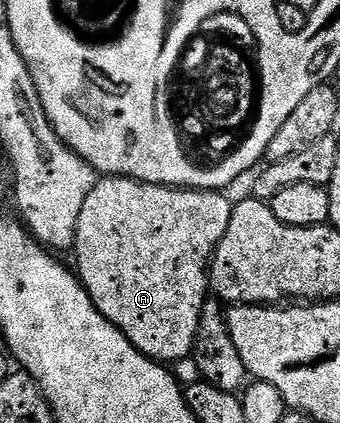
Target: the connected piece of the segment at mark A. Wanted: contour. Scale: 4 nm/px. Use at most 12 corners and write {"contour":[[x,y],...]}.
{"contour":[[98,179],[76,275],[144,356],[193,354],[233,204]]}

